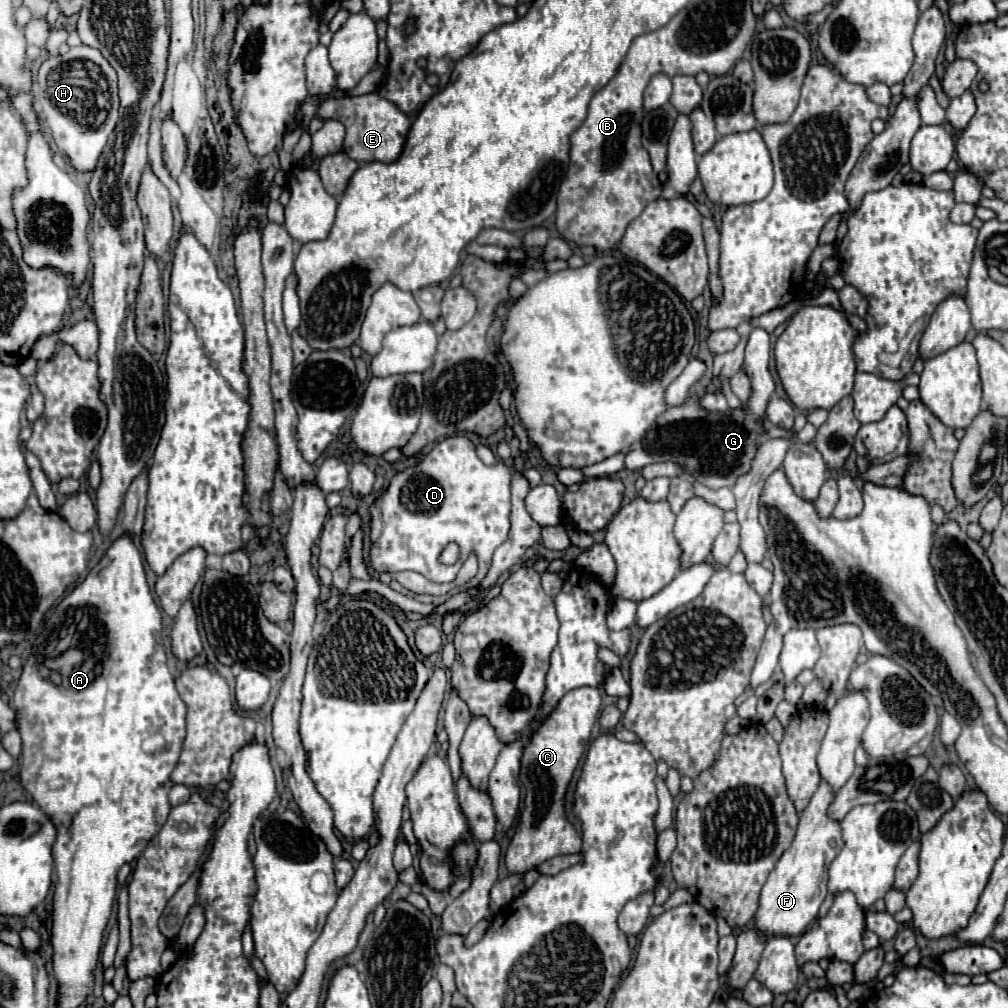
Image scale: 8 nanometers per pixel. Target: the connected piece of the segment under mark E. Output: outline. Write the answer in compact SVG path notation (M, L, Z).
M365 93L357 97L343 97L343 99L327 99L321 103L317 117L337 119L345 125L347 135L345 135L343 151L359 163L369 163L369 161L393 163L403 151L403 145L411 127L411 119L395 103L389 103L377 93Z

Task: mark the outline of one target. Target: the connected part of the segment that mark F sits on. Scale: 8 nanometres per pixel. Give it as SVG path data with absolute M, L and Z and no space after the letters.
M823 781L799 817L799 827L791 847L783 853L783 857L771 871L767 883L763 885L759 907L753 917L755 929L759 931L759 939L771 939L773 935L797 937L805 931L811 921L817 919L817 911L827 895L829 863L837 857L837 851L841 851L843 847L841 825L827 817L827 807L833 797L835 793Z

